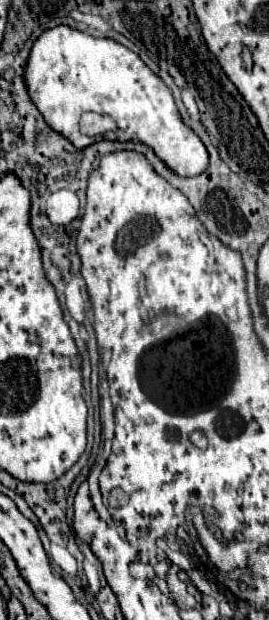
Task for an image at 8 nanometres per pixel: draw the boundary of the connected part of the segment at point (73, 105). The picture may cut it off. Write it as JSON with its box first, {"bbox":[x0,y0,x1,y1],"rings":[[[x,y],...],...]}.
{"bbox":[24,26,208,176],"rings":[[[56,26],[50,28],[46,32],[40,34],[40,38],[34,42],[26,68],[24,68],[24,82],[28,88],[28,94],[34,102],[34,106],[38,106],[40,114],[44,116],[44,122],[58,134],[62,134],[64,138],[68,138],[78,150],[90,146],[90,142],[94,142],[90,136],[80,134],[78,128],[78,120],[84,112],[98,112],[98,114],[106,114],[110,118],[114,118],[114,122],[118,124],[118,132],[108,132],[102,138],[108,140],[132,140],[132,142],[142,142],[146,146],[150,146],[154,150],[154,154],[158,154],[158,158],[162,158],[162,162],[166,166],[170,166],[170,170],[174,170],[174,174],[178,176],[198,176],[208,168],[208,152],[202,144],[202,140],[180,120],[172,92],[166,88],[166,84],[152,74],[152,70],[126,46],[110,40],[110,38],[94,38],[90,34],[78,32],[74,28],[68,26]]]}

